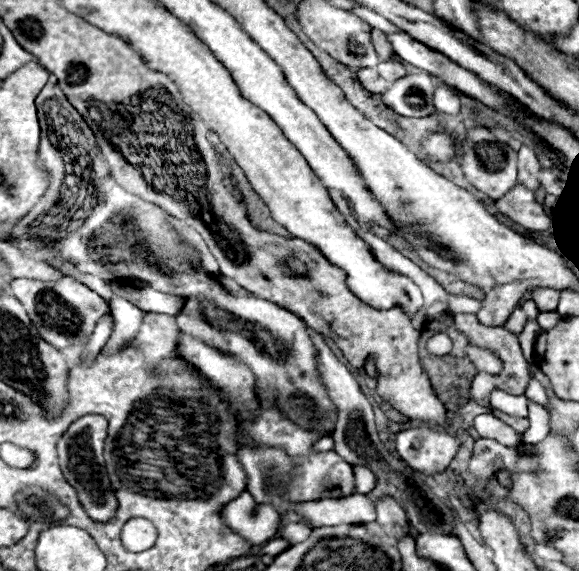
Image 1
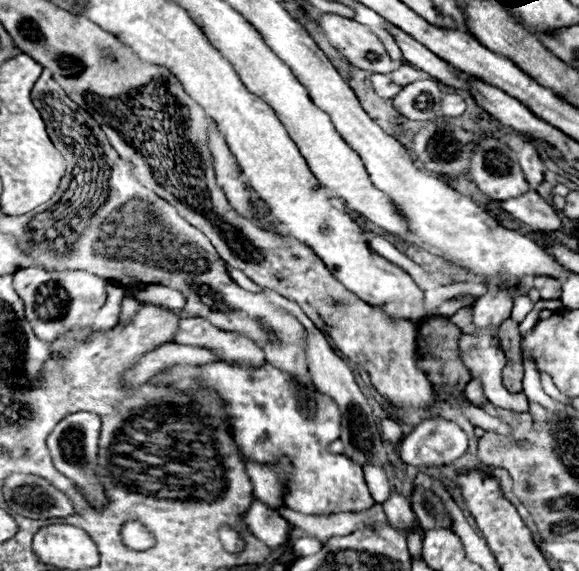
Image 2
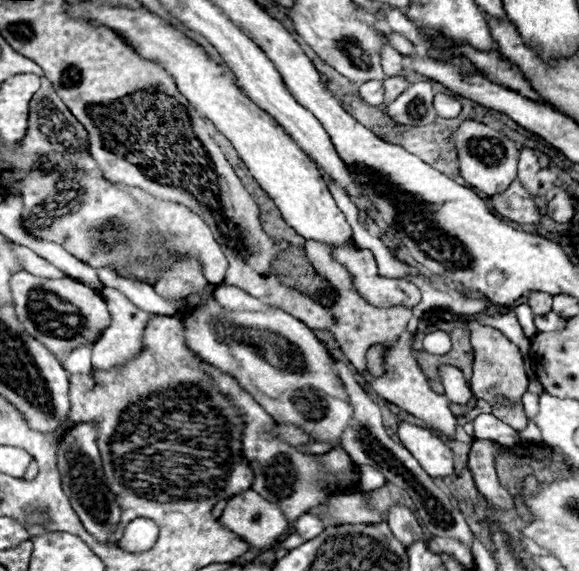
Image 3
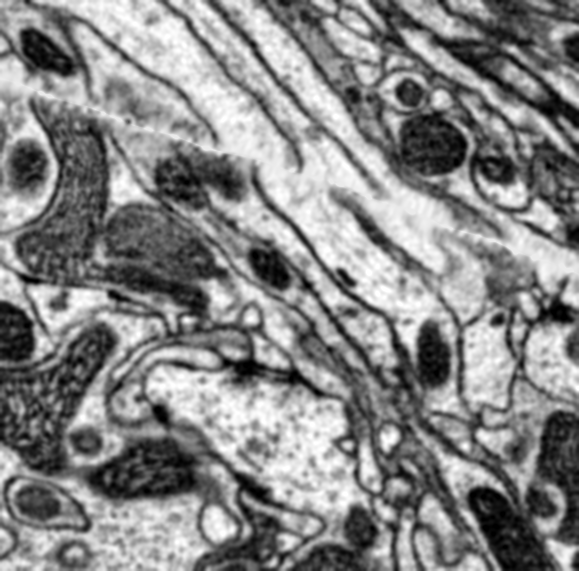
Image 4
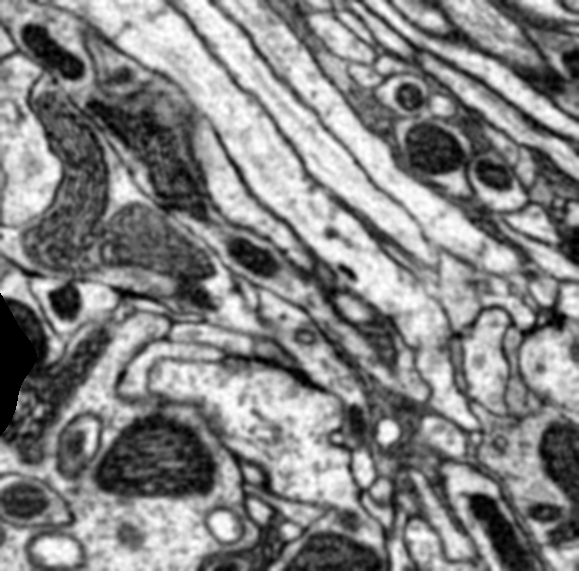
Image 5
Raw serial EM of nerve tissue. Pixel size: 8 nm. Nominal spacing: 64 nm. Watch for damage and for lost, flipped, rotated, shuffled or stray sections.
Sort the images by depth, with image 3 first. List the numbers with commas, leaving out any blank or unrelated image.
3, 1, 2, 5, 4

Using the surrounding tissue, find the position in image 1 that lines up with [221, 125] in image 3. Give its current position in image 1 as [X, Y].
[219, 131]

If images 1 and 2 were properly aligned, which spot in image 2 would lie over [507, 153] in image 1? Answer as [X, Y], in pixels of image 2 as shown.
[510, 155]

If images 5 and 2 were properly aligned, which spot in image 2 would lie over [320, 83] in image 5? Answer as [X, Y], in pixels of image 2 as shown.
[339, 91]

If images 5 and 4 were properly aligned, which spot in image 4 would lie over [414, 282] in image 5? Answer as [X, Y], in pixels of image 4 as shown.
[416, 283]

